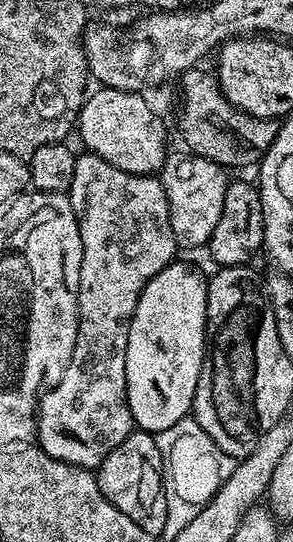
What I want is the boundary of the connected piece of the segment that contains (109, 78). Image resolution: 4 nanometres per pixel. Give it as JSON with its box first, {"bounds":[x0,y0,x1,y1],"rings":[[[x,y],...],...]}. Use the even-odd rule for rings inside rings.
{"bounds":[81,24,163,94],"rings":[[[86,24],[85,36],[81,39],[85,49],[85,58],[89,64],[92,80],[106,89],[118,89],[128,93],[144,94],[145,89],[153,89],[162,84],[163,68],[153,54],[153,49],[145,41],[132,41],[129,31],[116,29],[113,25]]]}

